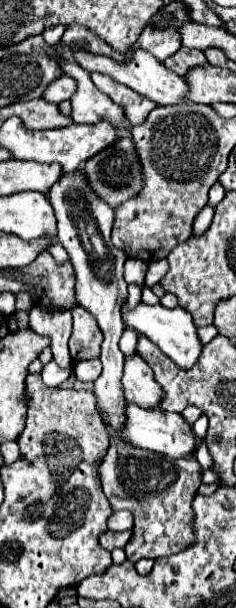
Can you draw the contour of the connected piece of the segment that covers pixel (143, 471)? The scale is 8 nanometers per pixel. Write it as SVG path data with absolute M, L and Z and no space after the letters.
M125 442L109 444L107 454L99 464L99 476L103 492L113 508L129 510L135 518L133 536L125 546L129 562L171 556L195 544L195 512L191 502L201 486L201 474L203 468L197 462L195 452L187 454L185 458L163 458L163 454L155 454Z

